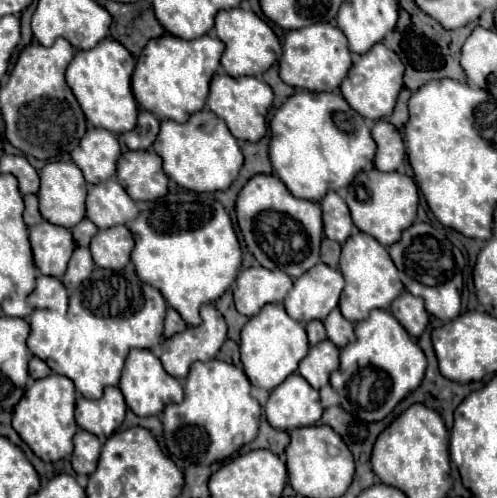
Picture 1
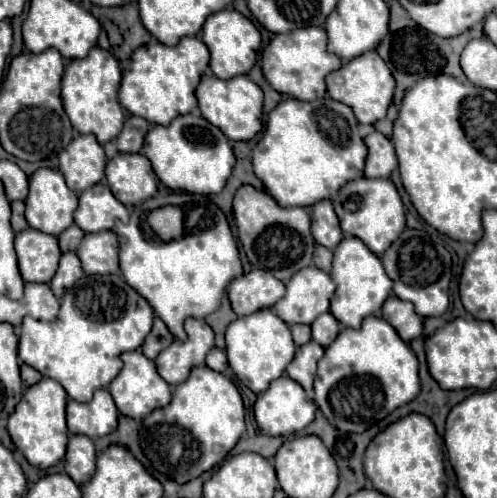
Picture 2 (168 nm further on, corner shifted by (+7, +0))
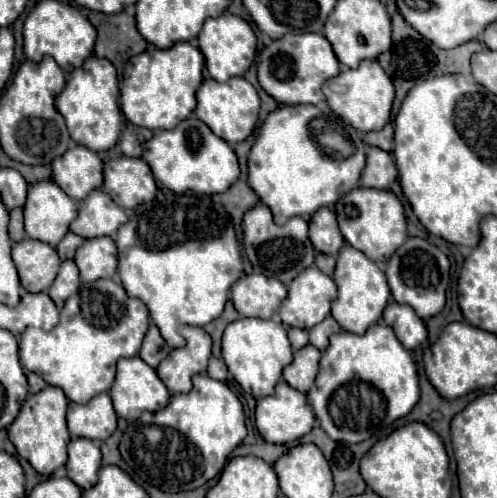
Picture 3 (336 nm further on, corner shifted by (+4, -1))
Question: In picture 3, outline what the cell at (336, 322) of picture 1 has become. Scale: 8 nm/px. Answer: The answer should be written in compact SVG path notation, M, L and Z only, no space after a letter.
M328 315L322 323L318 323L316 327L310 329L310 343L314 347L318 347L320 351L324 351L328 347L328 337L338 331L340 331L340 325L336 323L336 319L332 315Z

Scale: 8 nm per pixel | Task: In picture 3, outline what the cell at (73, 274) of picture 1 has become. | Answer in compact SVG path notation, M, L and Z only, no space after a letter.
M66 259L60 265L60 273L54 279L48 295L56 303L56 307L60 309L64 305L64 301L78 291L78 285L80 285L80 273L76 271L76 263L72 259Z

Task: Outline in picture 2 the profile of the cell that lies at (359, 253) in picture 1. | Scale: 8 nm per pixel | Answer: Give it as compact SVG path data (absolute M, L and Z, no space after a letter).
M345 236L335 248L331 278L337 284L335 296L331 298L331 314L349 328L361 326L367 316L375 316L381 312L385 298L389 298L393 282L385 274L381 260L359 240L353 236Z

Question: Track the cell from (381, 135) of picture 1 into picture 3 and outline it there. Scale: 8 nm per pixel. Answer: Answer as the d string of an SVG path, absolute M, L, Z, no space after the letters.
M368 147L366 153L366 167L362 171L362 185L388 189L398 177L398 167L392 155L380 147Z

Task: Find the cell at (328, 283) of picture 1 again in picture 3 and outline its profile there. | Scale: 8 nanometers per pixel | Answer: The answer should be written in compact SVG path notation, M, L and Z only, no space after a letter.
M318 267L302 271L288 287L288 297L280 305L278 319L286 327L312 329L328 313L330 303L336 299L336 283Z

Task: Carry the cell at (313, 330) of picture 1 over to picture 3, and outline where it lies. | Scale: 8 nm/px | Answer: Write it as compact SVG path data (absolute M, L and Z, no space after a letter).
M290 327L288 329L288 337L290 337L290 343L294 349L300 349L304 345L308 345L308 331L306 329L296 329L296 327Z

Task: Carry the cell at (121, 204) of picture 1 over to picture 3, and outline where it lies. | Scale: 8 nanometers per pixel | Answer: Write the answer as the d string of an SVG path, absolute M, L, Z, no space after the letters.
M96 189L92 195L80 201L80 213L72 221L70 231L84 237L102 237L102 235L114 235L122 223L126 223L128 217L122 207L118 207L108 193Z

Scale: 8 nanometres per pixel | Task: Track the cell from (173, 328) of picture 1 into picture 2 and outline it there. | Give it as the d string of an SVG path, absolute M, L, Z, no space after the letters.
M155 318L155 320L153 320L153 328L151 328L151 332L147 334L147 338L145 338L141 350L143 350L143 354L145 354L149 360L155 360L157 354L159 354L161 350L165 350L171 342L173 342L171 332L169 332L167 326L161 322L161 318Z

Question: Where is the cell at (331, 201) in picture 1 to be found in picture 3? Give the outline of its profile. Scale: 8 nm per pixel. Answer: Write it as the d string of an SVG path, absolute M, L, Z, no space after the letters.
M328 207L318 209L310 219L310 241L312 245L326 255L338 255L344 245L344 237L340 235L336 213Z

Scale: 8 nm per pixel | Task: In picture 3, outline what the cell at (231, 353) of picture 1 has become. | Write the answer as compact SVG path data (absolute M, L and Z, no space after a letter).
M210 357L210 363L208 363L208 375L212 379L218 379L218 381L226 381L228 377L228 367L222 359L216 359L216 357Z

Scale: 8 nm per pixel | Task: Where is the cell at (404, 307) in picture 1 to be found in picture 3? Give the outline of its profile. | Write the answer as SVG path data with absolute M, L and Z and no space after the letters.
M396 301L388 303L384 309L384 321L396 331L396 337L406 349L416 349L428 337L424 321L408 305L400 305Z

